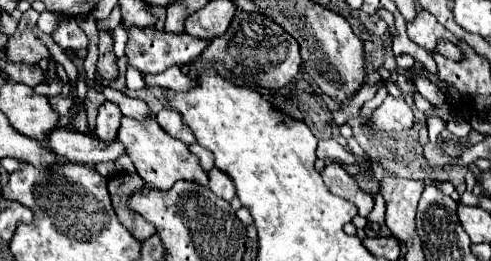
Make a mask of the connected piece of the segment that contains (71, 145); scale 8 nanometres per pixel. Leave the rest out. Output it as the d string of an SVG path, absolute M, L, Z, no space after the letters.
M55 129L49 133L47 145L53 153L65 157L73 163L99 163L99 161L117 161L127 155L125 147L119 141L103 143L95 135L85 135L69 129Z

